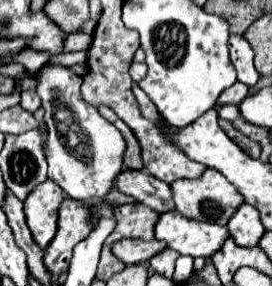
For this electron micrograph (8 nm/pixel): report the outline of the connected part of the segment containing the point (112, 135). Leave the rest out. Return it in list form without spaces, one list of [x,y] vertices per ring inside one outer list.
[[[46,62],[36,72],[36,94],[46,110],[44,122],[48,126],[46,160],[48,178],[54,180],[70,198],[84,200],[92,196],[104,196],[112,188],[112,180],[122,170],[124,138],[116,126],[108,124],[94,106],[82,100],[82,78],[68,66]]]

